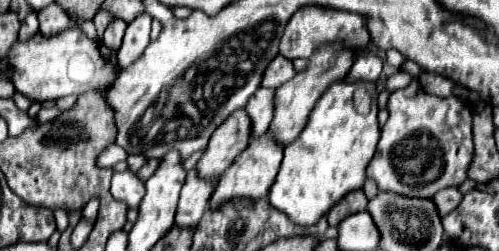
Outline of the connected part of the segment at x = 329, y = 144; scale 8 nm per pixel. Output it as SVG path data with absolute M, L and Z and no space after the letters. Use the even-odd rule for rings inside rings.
M357 81L353 83L335 82L335 84L331 84L331 86L327 88L327 92L325 92L325 94L323 94L323 96L319 98L319 102L315 104L315 108L311 110L311 114L309 114L309 120L307 120L307 124L305 124L305 128L301 130L301 134L299 134L297 138L295 138L295 142L291 142L291 144L289 144L289 146L285 148L285 158L283 158L283 162L281 162L281 168L279 168L279 174L277 174L277 178L275 178L275 184L273 184L273 186L271 186L271 190L269 190L269 204L271 204L271 206L273 206L275 210L279 210L279 212L283 212L283 214L287 214L287 216L289 216L289 220L291 220L293 224L297 224L297 226L305 226L305 228L307 228L307 226L313 226L313 224L315 224L315 222L317 222L317 220L319 220L321 216L325 216L325 214L327 214L327 212L329 212L329 210L331 210L331 208L333 208L333 206L335 206L335 204L337 204L337 202L339 202L339 200L341 200L341 198L343 198L343 196L345 196L347 192L351 192L351 190L357 190L357 188L363 188L363 182L365 182L365 168L367 168L367 162L369 162L369 160L373 158L373 154L375 154L375 148L377 148L377 142L379 142L379 124L377 124L377 108L375 108L375 106L371 108L371 112L369 112L369 114L359 114L359 112L355 112L355 108L353 108L353 100L351 100L351 98L353 98L353 92L357 90L357 86L359 86L359 82L367 85L369 92L371 90L370 93L373 94L372 98L374 101L374 97L376 97L377 95L375 91L376 84L374 82L364 82L364 81Z

